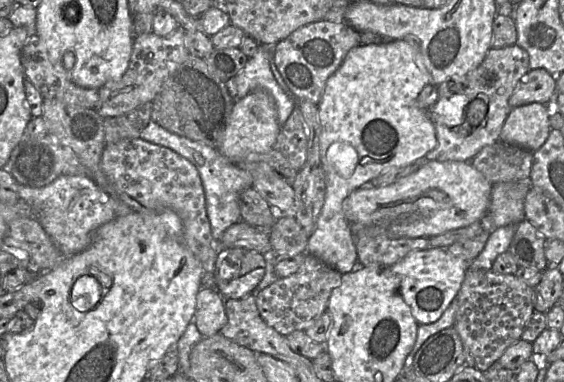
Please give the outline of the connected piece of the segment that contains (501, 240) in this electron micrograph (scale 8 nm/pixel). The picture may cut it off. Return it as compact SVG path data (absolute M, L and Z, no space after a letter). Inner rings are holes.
M505 225L492 230L483 250L470 262L470 267L491 270L497 256L509 250L515 232L516 225Z

